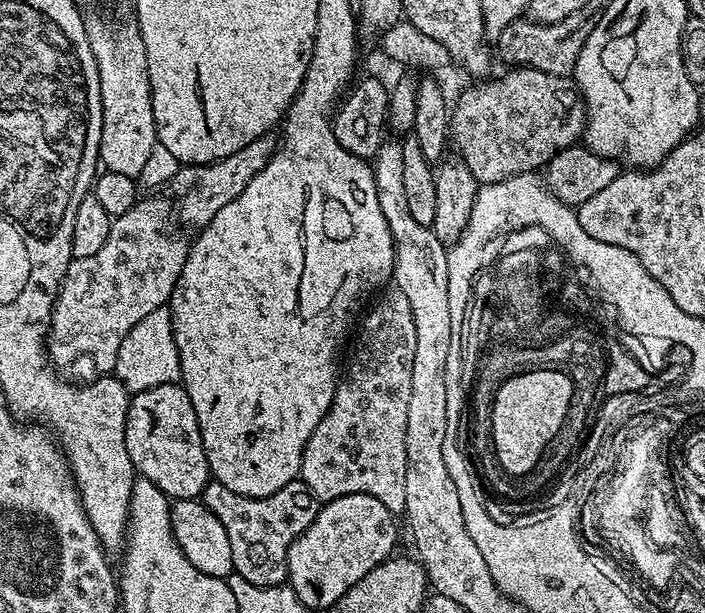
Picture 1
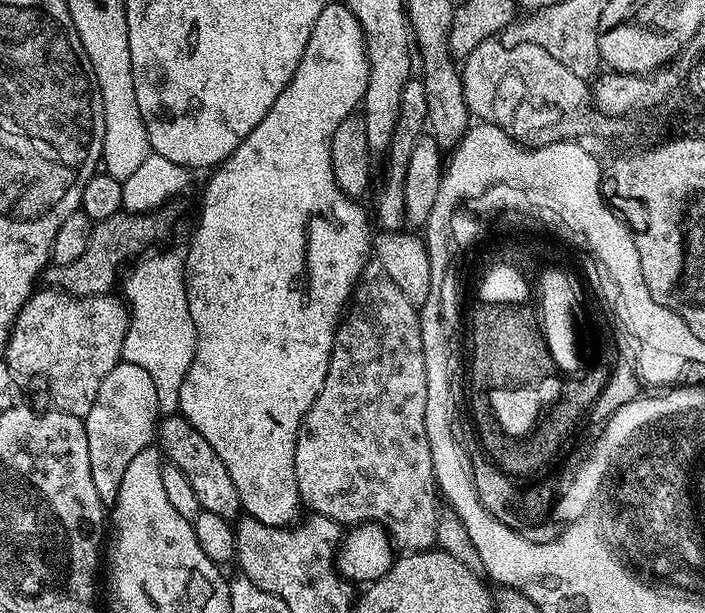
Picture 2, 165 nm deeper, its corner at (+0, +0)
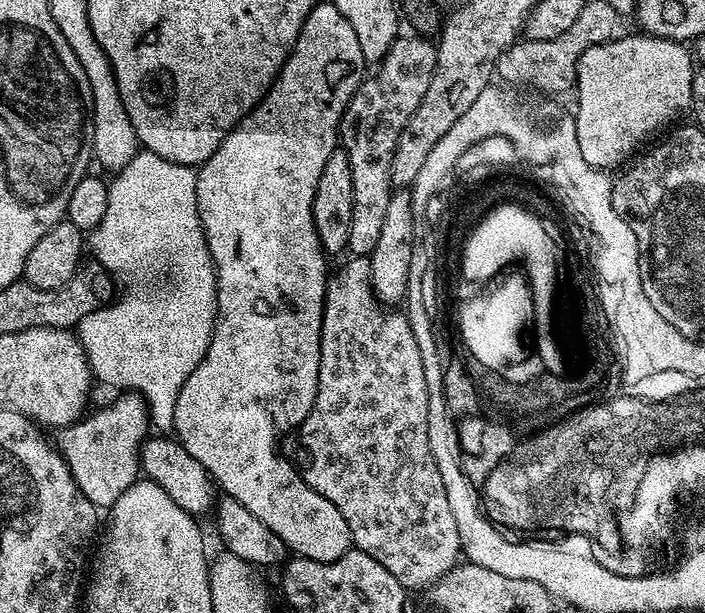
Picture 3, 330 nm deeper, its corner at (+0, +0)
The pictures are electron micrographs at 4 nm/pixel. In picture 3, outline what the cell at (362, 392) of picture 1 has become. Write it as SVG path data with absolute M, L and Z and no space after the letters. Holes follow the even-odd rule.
M349 255L348 261L341 266L340 269L333 271L328 278L328 285L324 291L324 313L322 314L322 330L320 331L320 365L318 366L318 390L314 398L314 406L310 410L310 414L306 414L306 418L300 423L298 435L300 435L300 448L304 451L304 468L302 464L302 475L306 483L318 494L322 494L322 498L326 498L330 502L334 502L334 506L338 506L338 510L342 513L342 518L346 518L346 526L350 526L350 534L352 535L353 545L359 551L370 554L370 558L374 558L378 562L382 562L382 566L386 566L386 570L390 570L390 574L394 574L394 578L398 578L398 582L406 590L412 588L424 588L436 583L443 578L451 568L455 568L458 561L461 559L460 539L458 538L458 525L454 522L454 510L450 510L450 502L446 499L446 486L442 486L442 474L438 474L438 462L434 462L434 454L430 450L430 434L428 433L428 391L426 390L425 369L422 366L422 353L418 346L417 338L414 338L414 330L410 330L410 322L407 315L400 310L386 310L385 305L381 304L376 298L376 291L372 289L372 279L370 278L370 262L367 256Z

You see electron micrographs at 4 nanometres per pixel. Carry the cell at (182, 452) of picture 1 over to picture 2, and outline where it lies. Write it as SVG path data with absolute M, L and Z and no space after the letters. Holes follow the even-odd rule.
M179 414L165 415L158 424L158 444L163 455L167 459L169 456L173 466L188 479L188 484L203 511L218 514L218 518L229 522L235 521L241 515L238 490L234 486L234 478L230 478L230 470L222 466L222 458L214 454L214 446L210 446L210 442L206 442L206 438L202 438L202 434L198 434L198 430L194 430L188 420Z

